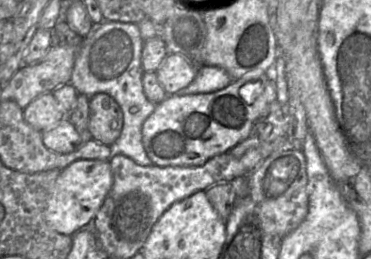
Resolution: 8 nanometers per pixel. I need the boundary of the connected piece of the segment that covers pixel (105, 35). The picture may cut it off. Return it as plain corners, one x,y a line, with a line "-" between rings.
104,21
82,40
69,83
79,94
91,98
97,93
105,93
118,103
123,112
123,127
111,147
138,165
150,166
153,162
142,143
142,126
155,110
156,104
147,99
143,90
141,55
144,43
138,24

